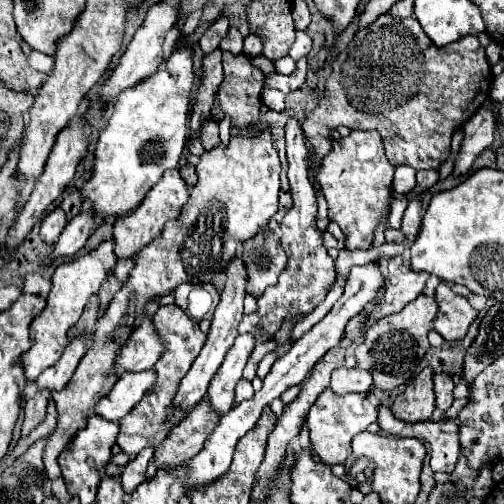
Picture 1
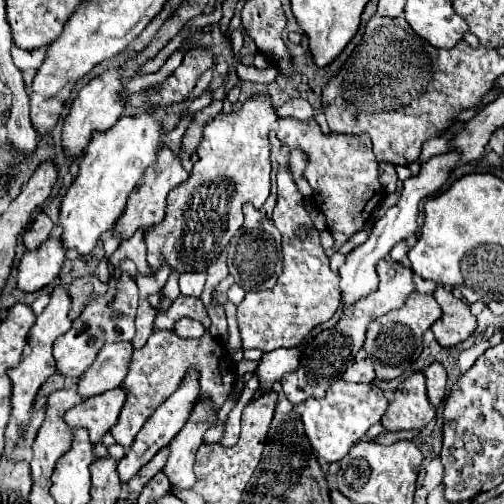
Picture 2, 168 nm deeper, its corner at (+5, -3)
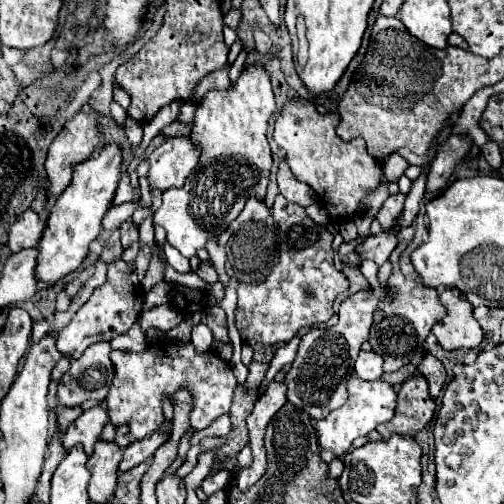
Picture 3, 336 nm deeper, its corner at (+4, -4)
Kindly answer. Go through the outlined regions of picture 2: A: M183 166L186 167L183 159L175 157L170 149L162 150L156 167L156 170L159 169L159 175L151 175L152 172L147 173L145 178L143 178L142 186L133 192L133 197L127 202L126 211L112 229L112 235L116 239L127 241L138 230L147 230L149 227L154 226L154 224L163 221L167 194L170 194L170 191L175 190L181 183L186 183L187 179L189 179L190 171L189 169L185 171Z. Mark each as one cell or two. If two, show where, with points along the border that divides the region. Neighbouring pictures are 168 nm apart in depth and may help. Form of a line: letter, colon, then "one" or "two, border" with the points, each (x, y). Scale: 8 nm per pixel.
A: one

